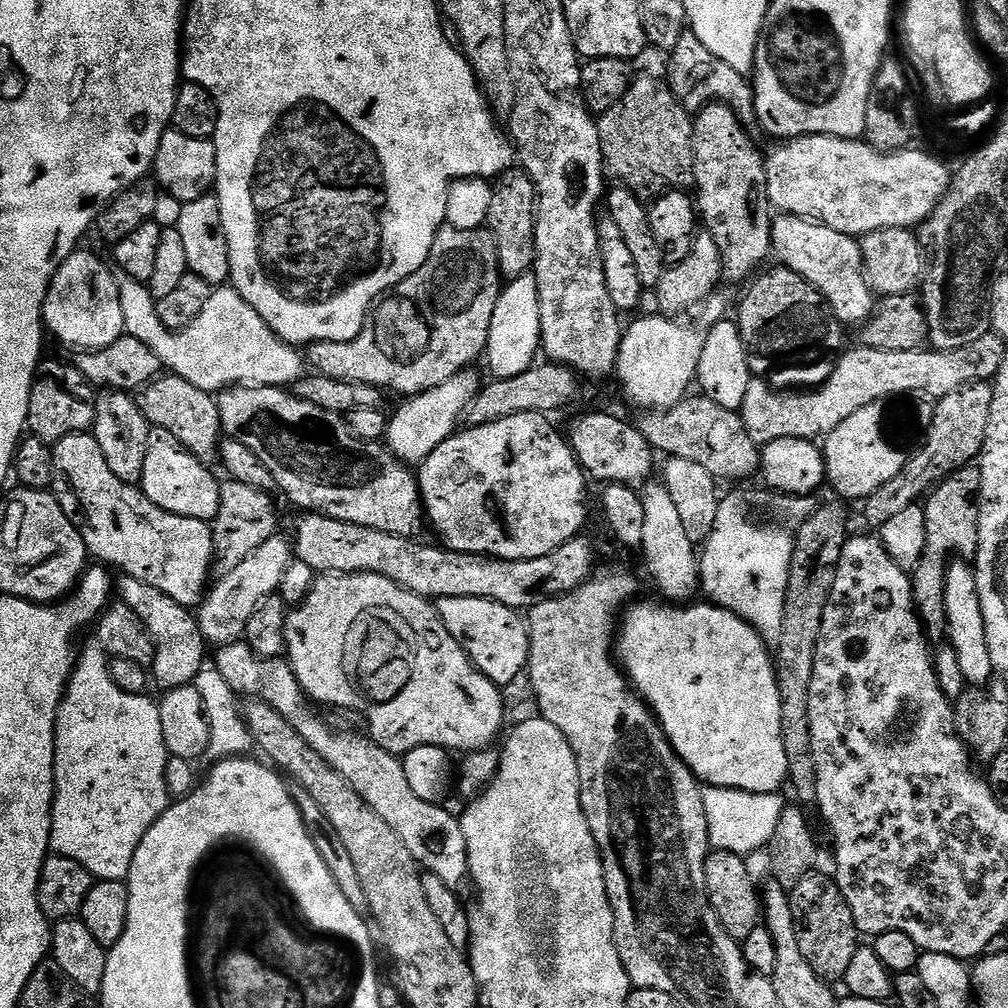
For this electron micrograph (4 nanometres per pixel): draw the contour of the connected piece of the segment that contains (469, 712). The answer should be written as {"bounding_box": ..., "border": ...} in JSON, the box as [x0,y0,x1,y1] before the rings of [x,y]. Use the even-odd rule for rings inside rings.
{"bounding_box":[284,572,506,754],"border":[[[373,572],[321,575],[312,585],[308,597],[289,611],[284,627],[284,647],[286,659],[292,665],[292,669],[296,672],[297,678],[300,679],[304,691],[308,693],[309,697],[317,705],[333,704],[336,708],[353,708],[354,711],[361,712],[368,719],[369,730],[367,729],[367,731],[370,733],[371,739],[375,740],[377,746],[388,752],[403,754],[422,746],[434,746],[435,748],[449,749],[453,753],[467,754],[495,745],[496,735],[500,731],[502,731],[501,733],[505,731],[506,703],[504,704],[504,696],[500,693],[503,692],[501,685],[486,678],[486,674],[482,674],[473,666],[464,647],[452,637],[450,630],[446,630],[439,611],[429,601],[418,594],[406,591],[394,582],[390,582],[390,578],[385,576],[379,576]]]}

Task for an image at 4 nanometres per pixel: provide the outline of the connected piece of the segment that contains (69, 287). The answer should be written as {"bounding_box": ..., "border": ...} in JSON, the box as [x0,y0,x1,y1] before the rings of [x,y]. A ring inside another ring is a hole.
{"bounding_box":[44,252,125,352],"border":[[[71,252],[54,274],[44,299],[44,326],[72,350],[97,352],[125,335],[120,280],[92,252]]]}

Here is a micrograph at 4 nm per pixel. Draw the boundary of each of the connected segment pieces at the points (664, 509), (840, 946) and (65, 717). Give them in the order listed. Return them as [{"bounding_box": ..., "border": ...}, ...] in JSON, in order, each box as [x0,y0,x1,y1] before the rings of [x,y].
[{"bounding_box":[642,482,701,602],"border":[[[660,482],[651,484],[642,492],[646,510],[646,534],[642,555],[648,563],[648,572],[652,575],[657,590],[664,595],[661,597],[668,602],[688,602],[695,597],[692,596],[695,592],[701,591],[698,548],[693,544],[690,534],[686,534],[686,526],[682,526],[682,518],[667,488]]]},{"bounding_box":[790,870,862,982],"border":[[[812,870],[801,876],[790,892],[798,947],[802,950],[802,958],[810,962],[814,974],[818,974],[821,980],[840,982],[854,959],[858,947],[856,939],[861,939],[862,933],[856,928],[854,914],[835,879],[818,871]]]},{"bounding_box":[51,642,170,881],"border":[[[90,642],[85,648],[81,647],[78,652],[76,666],[72,670],[72,676],[68,679],[68,687],[64,690],[64,699],[60,702],[60,713],[56,716],[56,793],[52,799],[52,843],[51,851],[57,856],[65,856],[74,862],[78,862],[86,870],[90,870],[90,874],[96,880],[122,880],[127,881],[128,871],[134,862],[134,850],[138,850],[138,842],[142,842],[142,838],[146,838],[146,830],[150,830],[150,826],[154,826],[154,822],[158,822],[158,818],[167,810],[170,803],[170,793],[167,786],[167,762],[169,760],[168,747],[164,741],[164,731],[162,730],[162,718],[160,717],[160,705],[155,699],[151,700],[151,695],[130,694],[126,690],[122,690],[114,681],[112,681],[112,670],[110,667],[110,657],[105,654],[100,643]]]}]

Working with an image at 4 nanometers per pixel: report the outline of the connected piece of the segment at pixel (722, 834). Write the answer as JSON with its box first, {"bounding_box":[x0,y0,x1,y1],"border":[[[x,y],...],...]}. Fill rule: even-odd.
{"bounding_box":[701,785,788,856],"border":[[[705,785],[701,792],[706,807],[709,845],[736,855],[747,856],[767,847],[775,839],[782,810],[788,806],[781,793],[756,794],[712,785]]]}

